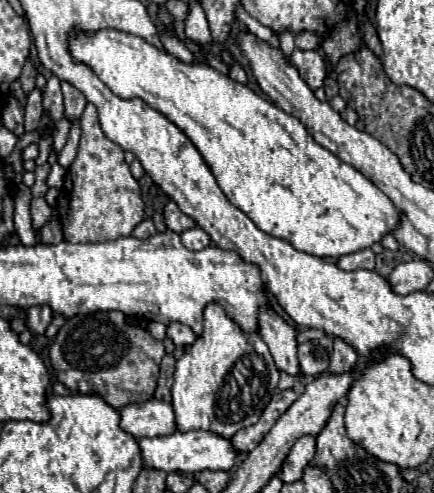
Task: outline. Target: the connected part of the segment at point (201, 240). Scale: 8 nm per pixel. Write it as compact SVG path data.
M198 226L196 228L190 228L190 230L184 230L180 234L184 246L188 246L188 250L202 250L206 246L210 246L210 238L204 230L200 230Z

